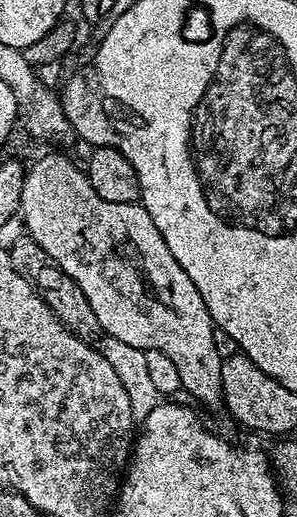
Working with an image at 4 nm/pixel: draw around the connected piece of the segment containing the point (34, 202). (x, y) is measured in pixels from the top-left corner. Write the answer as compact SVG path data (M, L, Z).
M47 154L26 171L22 218L27 225L26 233L41 244L51 259L79 285L81 292L85 292L85 298L97 315L100 331L106 337L125 340L125 344L133 344L133 348L138 350L165 352L177 367L186 393L191 393L203 406L218 407L222 403L221 368L224 358L217 352L217 344L213 344L213 332L217 327L205 308L205 300L201 300L201 292L197 292L185 268L173 260L169 244L165 244L157 224L153 224L153 216L149 216L142 204L113 204L101 200L80 167L78 170L63 154Z

